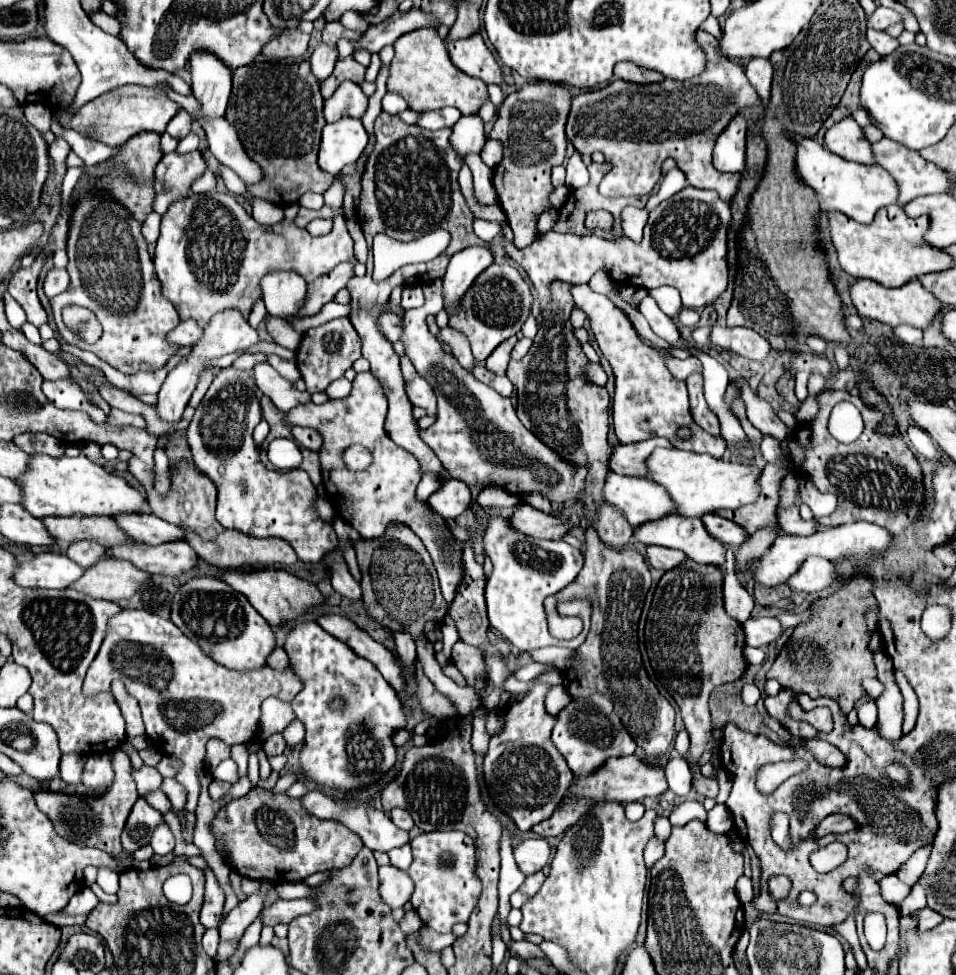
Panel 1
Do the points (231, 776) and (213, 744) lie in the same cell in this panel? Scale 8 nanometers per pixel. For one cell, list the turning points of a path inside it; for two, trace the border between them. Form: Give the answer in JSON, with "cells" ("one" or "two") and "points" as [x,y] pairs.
{"cells":"two","points":[[210,772],[213,771],[222,761],[231,757]]}

